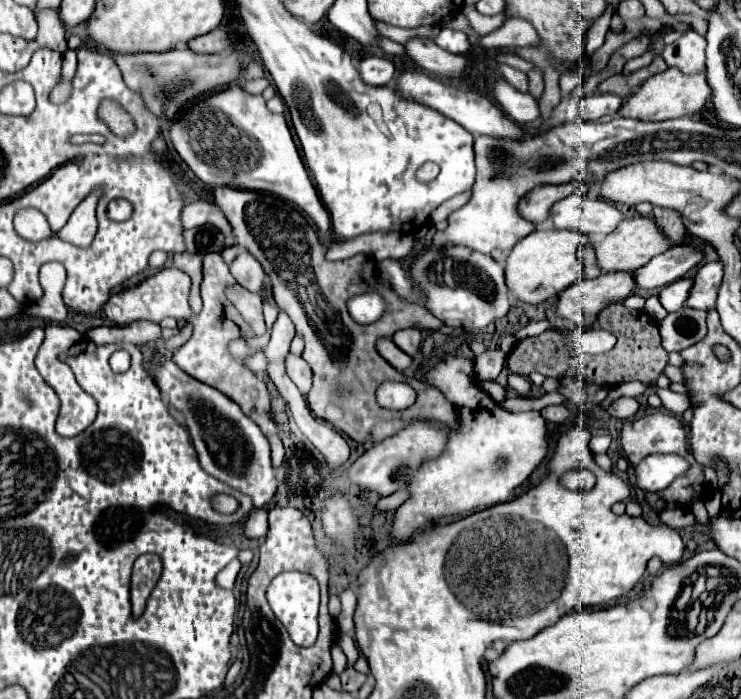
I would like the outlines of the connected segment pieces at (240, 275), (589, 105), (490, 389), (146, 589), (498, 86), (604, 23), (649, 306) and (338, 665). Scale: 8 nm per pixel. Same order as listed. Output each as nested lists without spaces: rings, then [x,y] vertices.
[[[241,250],[241,254],[235,258],[235,262],[231,264],[233,276],[237,278],[237,282],[247,288],[249,292],[261,292],[265,286],[265,270],[259,264],[259,260],[255,256],[251,256],[247,250]]]
[[[593,94],[579,102],[579,120],[599,120],[605,114],[615,114],[621,106],[621,98],[615,94]]]
[[[477,382],[477,386],[479,386],[483,392],[487,392],[495,402],[505,400],[505,388],[499,386],[497,382]]]
[[[157,554],[139,556],[133,564],[131,582],[133,582],[133,616],[141,616],[145,610],[145,600],[155,588],[161,576],[161,558]]]
[[[503,76],[497,78],[493,86],[493,96],[499,102],[501,110],[515,122],[515,124],[527,124],[539,118],[539,100],[533,94],[523,94],[515,90]]]
[[[607,4],[605,12],[593,22],[593,26],[589,28],[587,32],[587,44],[585,44],[585,50],[587,50],[587,64],[589,64],[589,56],[599,48],[603,46],[605,42],[605,34],[611,26],[611,18],[613,18],[613,4]]]
[[[653,294],[647,298],[647,304],[645,304],[645,312],[655,320],[655,322],[661,322],[665,316],[667,316],[667,310],[661,306],[659,302],[659,296]]]
[[[337,636],[335,644],[333,644],[333,648],[331,648],[331,654],[333,654],[333,672],[335,672],[335,674],[341,674],[341,672],[345,670],[345,666],[347,666],[347,658],[345,658],[341,646],[339,646],[339,636]]]

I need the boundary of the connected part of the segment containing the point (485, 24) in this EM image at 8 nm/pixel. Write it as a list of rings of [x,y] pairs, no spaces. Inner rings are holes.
[[[465,6],[463,8],[463,14],[467,16],[467,20],[471,22],[471,26],[475,26],[477,32],[481,32],[483,36],[493,32],[495,28],[499,28],[505,20],[505,14],[497,14],[497,16],[483,16],[475,10],[475,6]]]

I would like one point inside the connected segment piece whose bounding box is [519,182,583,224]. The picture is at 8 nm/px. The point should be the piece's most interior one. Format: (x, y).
(536, 207)

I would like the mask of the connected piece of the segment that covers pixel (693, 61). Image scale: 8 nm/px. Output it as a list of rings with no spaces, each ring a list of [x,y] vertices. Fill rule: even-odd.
[[[689,30],[673,44],[665,46],[661,56],[669,66],[677,66],[685,74],[705,70],[705,38],[695,30]]]

